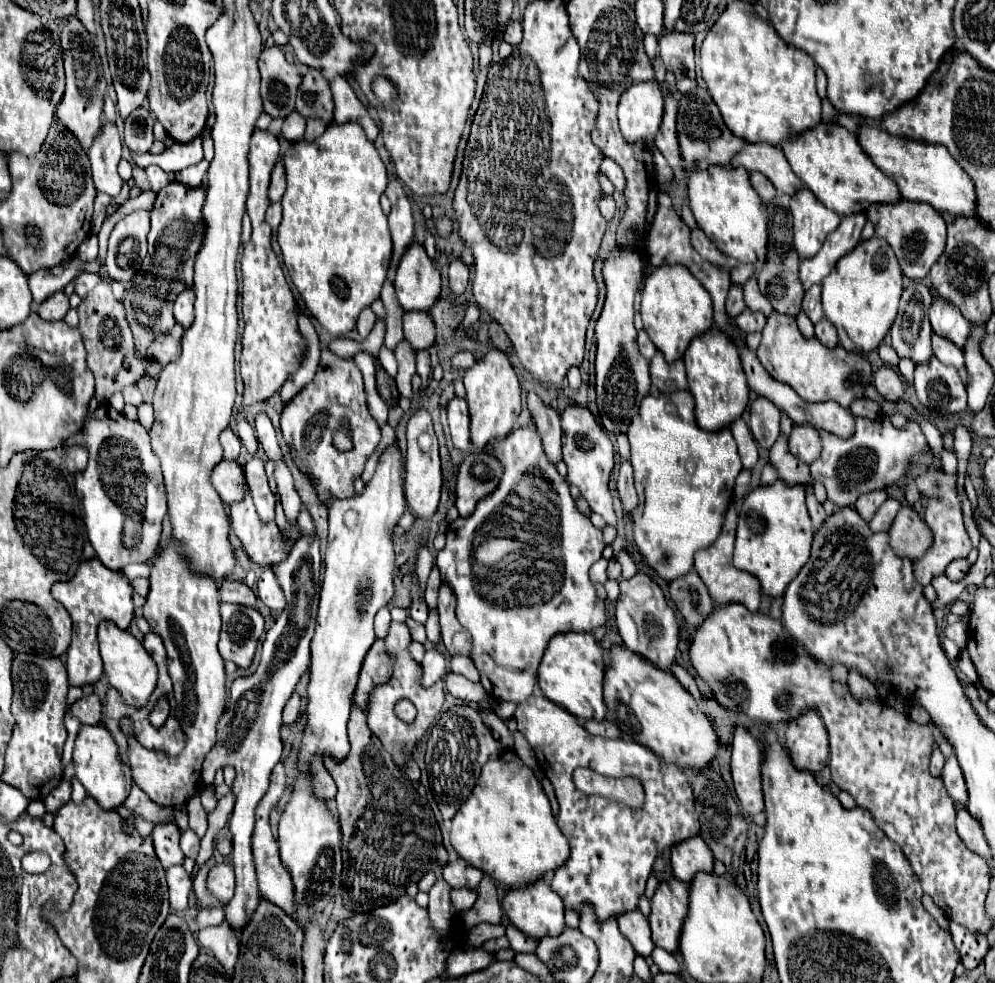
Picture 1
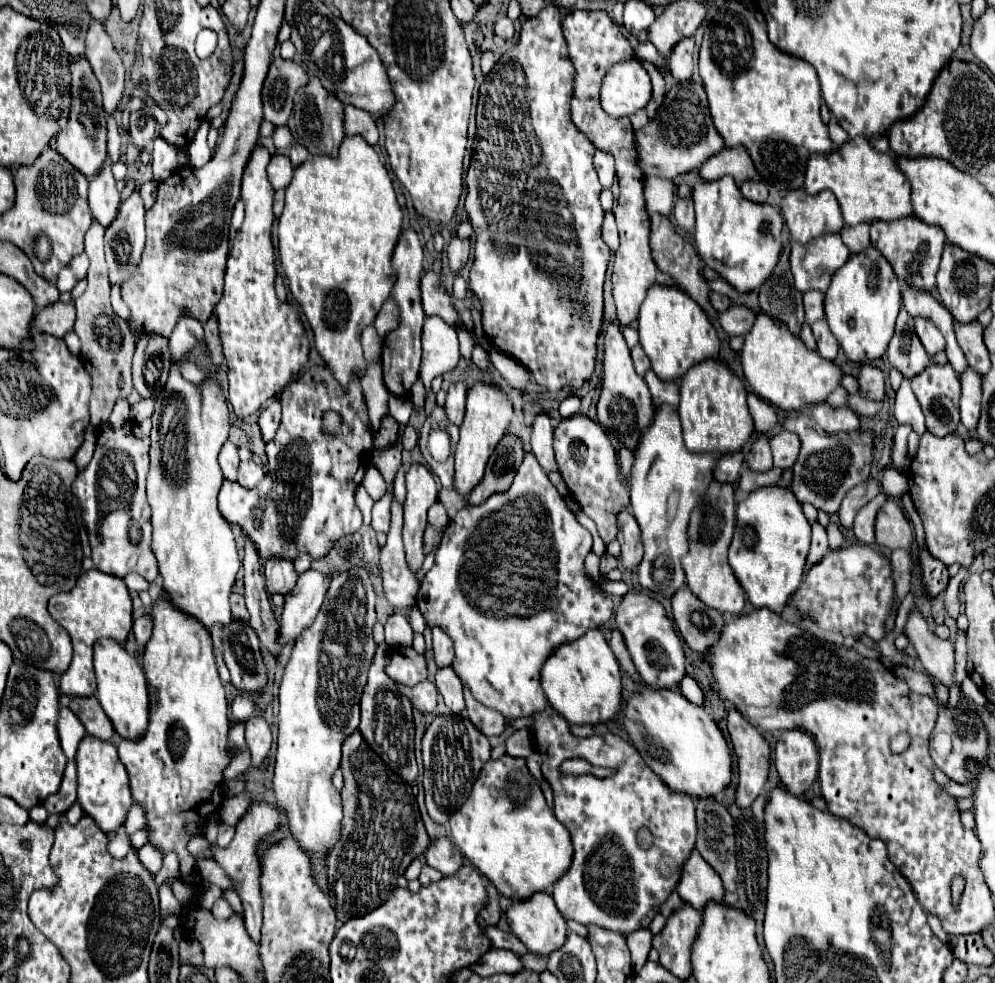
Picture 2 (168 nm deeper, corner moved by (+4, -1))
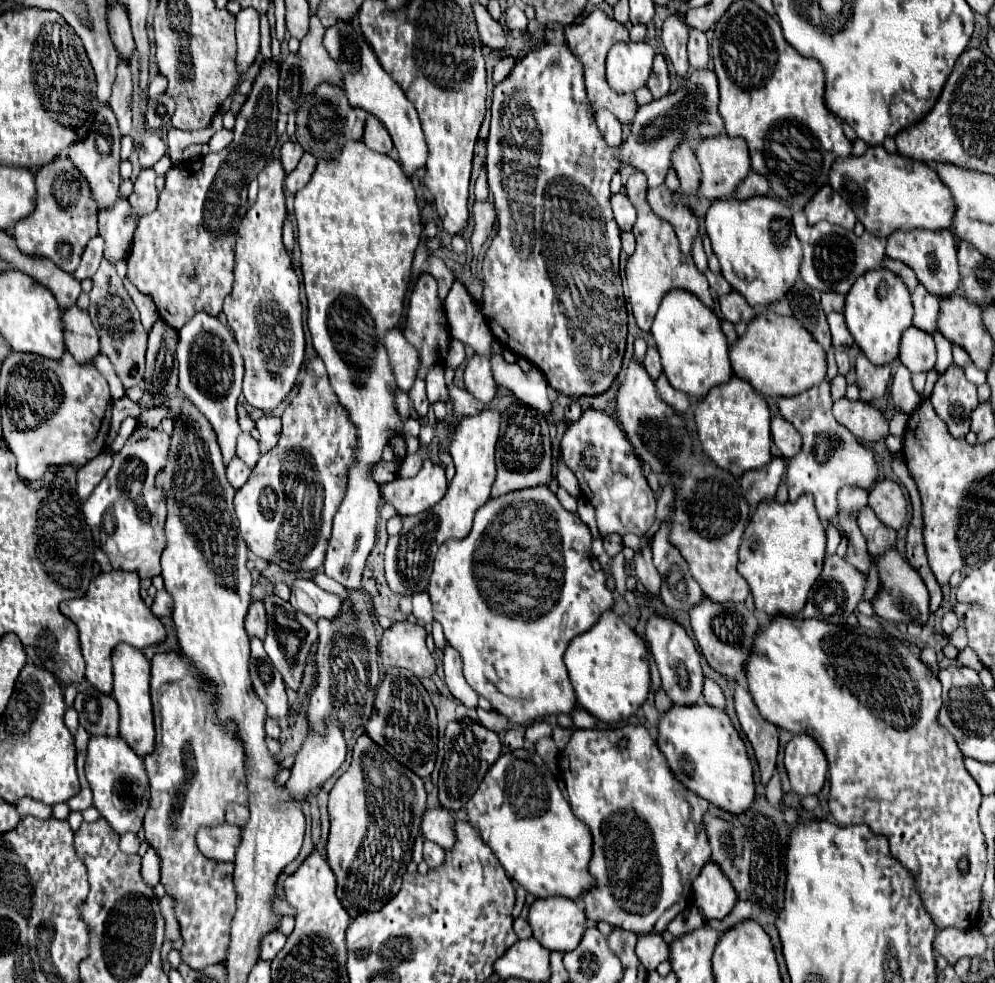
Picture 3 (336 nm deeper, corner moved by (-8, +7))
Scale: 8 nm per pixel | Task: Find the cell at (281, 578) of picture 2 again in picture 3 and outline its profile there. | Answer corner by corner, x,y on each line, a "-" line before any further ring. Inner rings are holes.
295,578
291,584
291,604
313,620
333,618
341,610
341,598
321,590
311,578

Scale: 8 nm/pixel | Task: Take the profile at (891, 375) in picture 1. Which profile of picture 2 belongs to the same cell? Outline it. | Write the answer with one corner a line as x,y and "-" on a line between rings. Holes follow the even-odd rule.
863,364
859,374
859,394
867,400
883,400
885,398
885,374
871,364

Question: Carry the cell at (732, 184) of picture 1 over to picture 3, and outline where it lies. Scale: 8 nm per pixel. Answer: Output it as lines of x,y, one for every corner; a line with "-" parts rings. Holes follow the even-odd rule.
717,198
707,210
705,230
713,244
713,252
719,258
725,280
741,292
751,306
767,306
783,298
785,290
797,280
801,244
793,230
791,210
779,198

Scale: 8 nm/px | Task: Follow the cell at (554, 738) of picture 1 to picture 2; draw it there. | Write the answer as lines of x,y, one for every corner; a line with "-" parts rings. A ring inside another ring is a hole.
553,712
551,716
537,714
533,734
537,740
537,752
543,756
543,776
549,780
553,794
555,794
555,816
557,820
569,830
573,840
573,864
565,872
563,878
555,882
553,898
555,904
565,920
575,920
581,924
595,924
613,932
629,934
639,928
649,928
651,920
659,912
661,904
669,898
679,882
681,868
689,854
695,848
695,804
693,798
687,794
677,794
669,790
653,770
643,762
637,748
611,732
603,736
589,736
589,738
575,738
569,728
567,720
-
569,758
585,758
589,764
597,768
605,768
605,776
585,774
585,776
571,776
559,770
561,762
-
647,828
653,836
651,846
643,848
639,844
639,830

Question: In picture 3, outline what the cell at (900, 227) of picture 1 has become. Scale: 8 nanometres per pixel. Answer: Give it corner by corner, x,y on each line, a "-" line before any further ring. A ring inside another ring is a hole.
895,230
887,238
887,256
893,260
905,262
915,270
919,282
931,292
939,296
949,296
959,284
959,260
955,236
951,230

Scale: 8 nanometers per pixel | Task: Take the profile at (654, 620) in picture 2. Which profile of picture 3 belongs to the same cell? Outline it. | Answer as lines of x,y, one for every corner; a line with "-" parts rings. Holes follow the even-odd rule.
651,614
645,624
645,640
649,644
649,650
655,656
655,662
657,662
659,674
661,674
661,684
663,684
667,696
671,698
671,702
677,706
695,704
703,690
703,672
701,672
697,648
695,648
693,640
687,636
685,628
667,616

